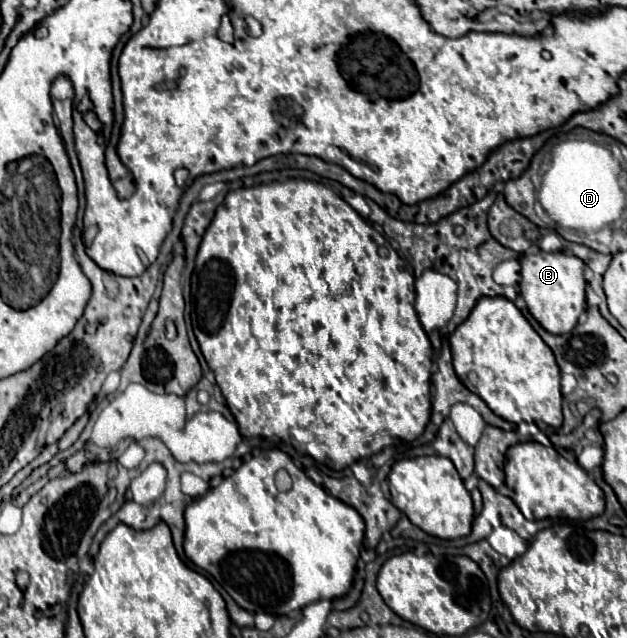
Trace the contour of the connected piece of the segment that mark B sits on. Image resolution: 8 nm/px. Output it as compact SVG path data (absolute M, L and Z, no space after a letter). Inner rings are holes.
M533 252L521 256L519 292L531 316L551 334L567 334L585 310L585 264L577 256L565 252Z

